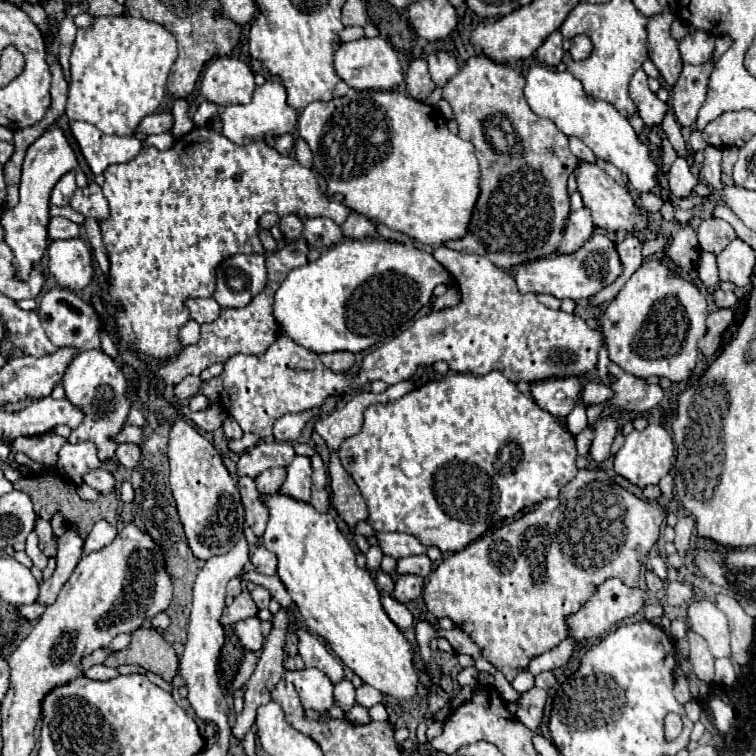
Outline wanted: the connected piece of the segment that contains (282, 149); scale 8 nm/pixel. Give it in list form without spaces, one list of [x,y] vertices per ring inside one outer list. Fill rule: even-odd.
[[[286,133],[286,135],[280,135],[276,139],[276,151],[282,153],[282,155],[290,155],[292,149],[294,149],[294,135],[292,133]]]

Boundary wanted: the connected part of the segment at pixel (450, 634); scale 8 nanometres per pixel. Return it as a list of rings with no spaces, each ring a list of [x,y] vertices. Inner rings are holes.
[[[436,627],[436,635],[438,635],[438,637],[446,637],[458,653],[470,655],[470,657],[474,657],[474,659],[480,659],[480,657],[482,657],[482,649],[480,649],[462,629],[458,629],[458,627],[452,629],[452,631],[444,631],[444,629]]]

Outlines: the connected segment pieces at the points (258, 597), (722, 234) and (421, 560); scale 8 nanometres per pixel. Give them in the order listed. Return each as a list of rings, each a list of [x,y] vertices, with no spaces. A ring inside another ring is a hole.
[[[256,585],[252,591],[252,599],[254,599],[254,603],[258,605],[258,609],[264,609],[264,607],[268,607],[268,601],[270,601],[270,591],[266,589],[266,587],[262,587],[262,585]]]
[[[710,217],[710,219],[702,221],[698,227],[700,249],[708,251],[712,255],[720,255],[722,249],[728,247],[728,243],[732,243],[734,239],[736,239],[736,231],[726,221]]]
[[[410,555],[396,561],[398,575],[420,575],[426,577],[432,571],[432,561],[426,555]]]

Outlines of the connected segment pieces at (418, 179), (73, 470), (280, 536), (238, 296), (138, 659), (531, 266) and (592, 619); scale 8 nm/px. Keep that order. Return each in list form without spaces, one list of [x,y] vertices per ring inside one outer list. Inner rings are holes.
[[[350,91],[342,99],[332,99],[328,103],[322,103],[322,101],[310,103],[298,119],[298,135],[308,141],[310,151],[314,155],[314,169],[318,169],[318,173],[326,179],[326,185],[328,185],[326,189],[332,193],[342,193],[344,203],[348,203],[348,207],[352,207],[352,211],[356,211],[368,219],[376,219],[376,221],[384,223],[386,227],[406,233],[408,237],[412,237],[420,243],[428,243],[428,245],[442,245],[450,239],[462,239],[468,233],[468,223],[470,223],[474,205],[480,195],[480,169],[478,169],[478,161],[474,155],[474,145],[470,141],[460,139],[456,133],[452,133],[448,129],[448,121],[444,119],[440,109],[436,109],[428,103],[416,101],[410,95],[400,95],[398,91]]]
[[[64,443],[58,451],[58,471],[72,483],[82,483],[82,475],[92,467],[104,467],[108,471],[116,471],[118,463],[106,461],[102,463],[96,455],[96,447],[92,443]]]
[[[280,493],[264,495],[264,501],[270,511],[268,527],[264,531],[264,547],[276,553],[278,577],[288,589],[294,605],[302,613],[308,631],[324,637],[332,651],[344,661],[344,665],[348,665],[364,683],[376,687],[382,695],[390,695],[402,701],[414,699],[418,695],[420,673],[414,665],[412,643],[386,615],[376,583],[366,569],[360,569],[356,565],[356,555],[346,537],[338,531],[334,519],[328,513],[318,513],[310,503],[300,503]]]
[[[232,255],[228,257],[224,263],[220,263],[220,267],[216,269],[216,293],[214,299],[220,303],[220,307],[246,307],[264,287],[268,281],[268,273],[266,273],[266,259],[264,255]]]
[[[140,627],[132,633],[132,643],[126,649],[116,651],[104,661],[104,665],[108,667],[120,667],[126,663],[140,665],[172,683],[172,677],[178,673],[180,661],[176,651],[160,631],[156,631],[154,627]]]
[[[592,235],[576,253],[550,255],[518,265],[514,279],[520,293],[550,293],[558,299],[570,297],[574,301],[580,301],[596,295],[604,285],[610,285],[620,275],[620,271],[622,267],[614,243],[606,235]]]
[[[610,577],[602,585],[598,585],[596,593],[580,607],[580,611],[576,611],[576,613],[566,617],[568,637],[572,641],[582,641],[582,639],[588,639],[588,637],[602,637],[616,623],[622,623],[624,619],[636,615],[646,605],[646,599],[648,599],[648,593],[644,589],[628,587],[622,579]]]

